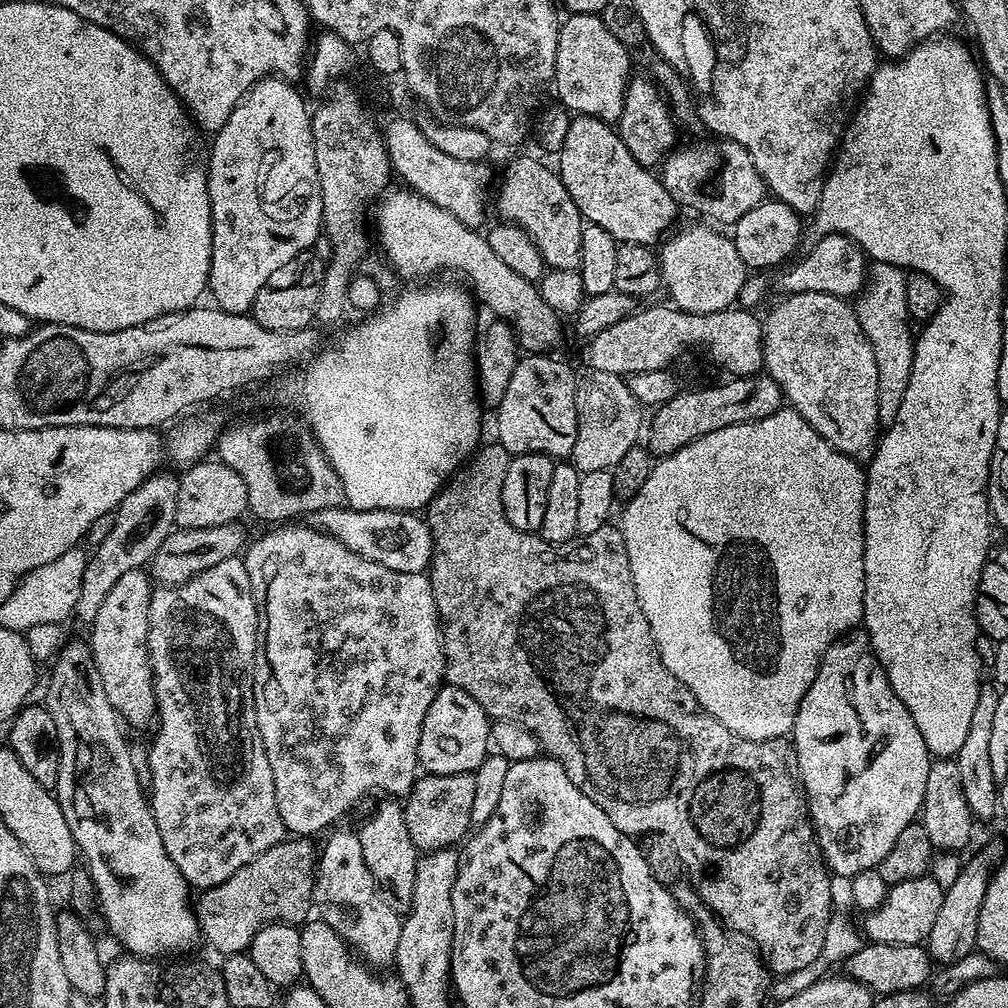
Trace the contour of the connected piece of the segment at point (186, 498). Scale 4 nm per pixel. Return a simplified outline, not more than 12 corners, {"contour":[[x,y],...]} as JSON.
{"contour":[[216,458],[179,477],[176,528],[235,524],[246,482]]}

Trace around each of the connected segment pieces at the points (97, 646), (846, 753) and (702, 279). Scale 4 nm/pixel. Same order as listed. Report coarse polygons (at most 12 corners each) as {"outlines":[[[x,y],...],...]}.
{"outlines":[[[135,568],[90,625],[106,698],[129,729],[156,719],[153,581]],[[867,632],[790,733],[825,864],[879,869],[933,757]],[[707,223],[658,248],[684,312],[733,307],[748,277],[731,237]]]}

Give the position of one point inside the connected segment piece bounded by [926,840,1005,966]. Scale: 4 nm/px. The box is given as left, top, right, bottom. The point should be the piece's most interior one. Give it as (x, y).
(955, 931)

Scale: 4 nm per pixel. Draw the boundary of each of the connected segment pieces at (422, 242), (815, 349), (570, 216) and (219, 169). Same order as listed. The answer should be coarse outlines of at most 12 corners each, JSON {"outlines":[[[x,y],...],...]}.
{"outlines":[[[389,191],[376,232],[397,277],[457,272],[511,324],[548,354],[561,313],[514,274],[487,235],[419,193]],[[785,295],[763,371],[830,446],[867,462],[878,365],[855,307]],[[507,164],[499,217],[549,269],[577,271],[584,219],[558,172]],[[259,80],[211,137],[207,291],[252,311],[321,239],[305,93]]]}

